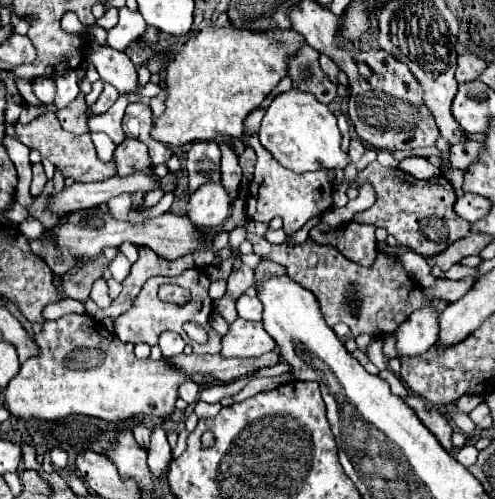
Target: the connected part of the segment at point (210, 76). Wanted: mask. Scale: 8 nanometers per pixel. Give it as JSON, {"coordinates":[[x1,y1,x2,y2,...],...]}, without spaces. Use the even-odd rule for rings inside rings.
{"coordinates":[[206,26,192,32,184,42,182,50,174,56,166,72,166,110,154,118,152,138,166,146,184,146,194,140,216,140,216,138,238,138,244,142,244,118,248,112,268,96,268,92,286,76,286,60,304,44,304,38,294,30,270,30,270,32,248,32,224,26,214,30]]}

